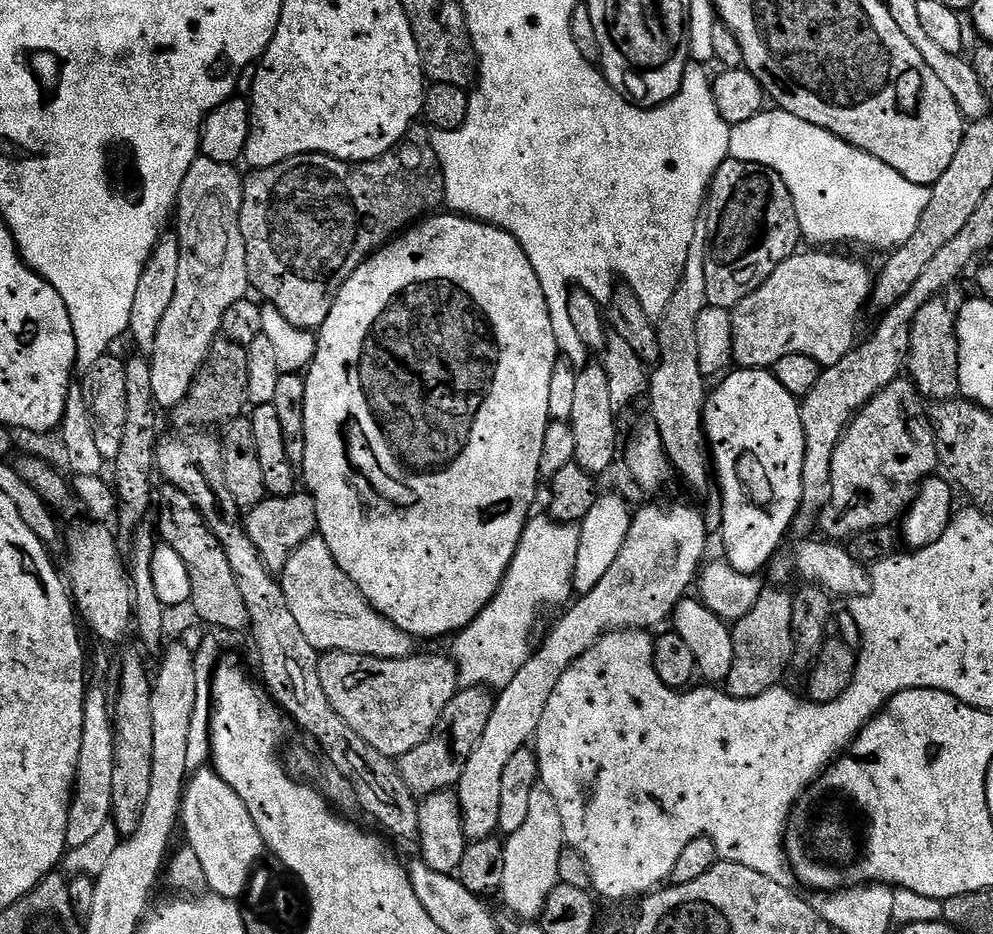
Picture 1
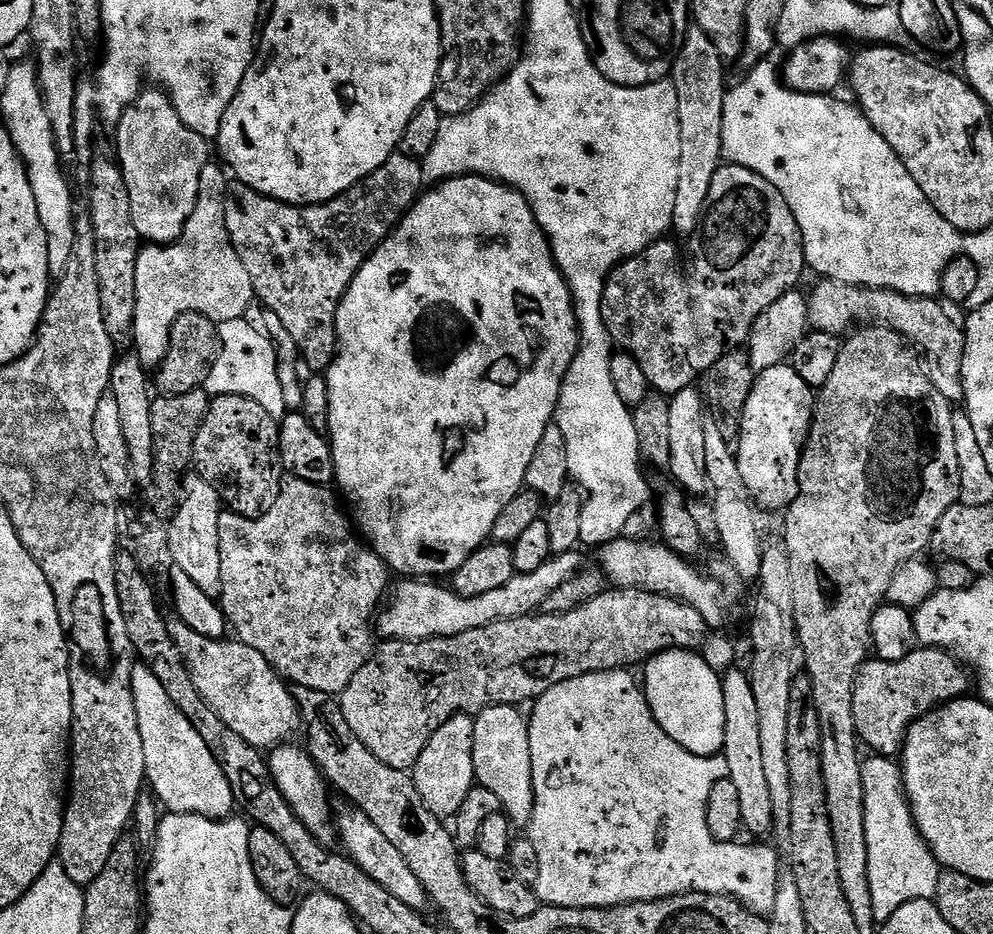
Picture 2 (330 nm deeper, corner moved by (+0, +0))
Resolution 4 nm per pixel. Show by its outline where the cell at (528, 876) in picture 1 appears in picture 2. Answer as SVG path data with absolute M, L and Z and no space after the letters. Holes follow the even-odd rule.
M495 704L482 710L474 726L474 774L476 784L490 790L498 797L505 816L516 826L526 826L532 821L534 786L530 762L530 734L528 720L519 707Z

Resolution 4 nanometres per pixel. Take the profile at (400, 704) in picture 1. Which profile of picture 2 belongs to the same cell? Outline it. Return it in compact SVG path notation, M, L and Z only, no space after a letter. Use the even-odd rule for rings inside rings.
M612 586L598 594L598 598L578 606L578 610L499 620L490 626L478 626L478 630L466 630L466 634L429 640L384 640L338 699L346 722L350 722L350 730L362 738L366 750L378 762L408 772L415 768L438 726L460 712L479 714L495 704L524 706L558 686L558 682L582 674L632 670L635 664L643 665L668 648L699 649L709 632L708 624L694 606L646 590Z

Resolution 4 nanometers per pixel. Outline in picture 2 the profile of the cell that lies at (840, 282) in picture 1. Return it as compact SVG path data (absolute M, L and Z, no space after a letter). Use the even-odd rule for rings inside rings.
M821 279L819 283L813 292L807 293L808 323L815 331L843 337L849 329L861 322L879 322L883 327L892 328L917 349L924 348L924 372L938 392L951 404L963 401L964 331L959 323L956 324L950 318L940 304L941 301L933 297L907 296L881 288L859 288L837 280Z

